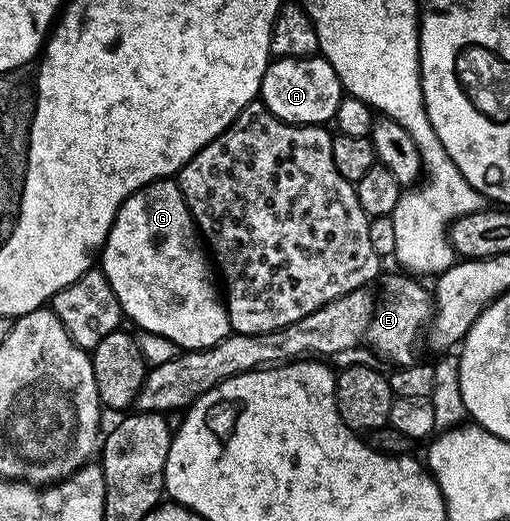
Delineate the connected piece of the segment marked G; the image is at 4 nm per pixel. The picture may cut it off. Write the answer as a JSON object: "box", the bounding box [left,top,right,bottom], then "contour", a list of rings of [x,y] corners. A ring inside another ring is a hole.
{"box":[99,179,231,351],"contour":[[[162,179],[160,181],[152,181],[150,185],[144,185],[142,189],[132,193],[132,195],[121,204],[119,211],[115,215],[115,219],[111,223],[111,231],[107,235],[105,246],[101,248],[99,268],[102,273],[107,275],[107,283],[111,283],[111,291],[115,291],[115,299],[119,299],[122,314],[124,314],[128,320],[130,317],[130,319],[138,325],[136,328],[140,330],[140,332],[163,335],[163,339],[171,339],[171,343],[175,343],[178,350],[181,351],[186,349],[206,349],[215,343],[219,343],[224,337],[229,336],[231,332],[229,328],[229,311],[222,294],[219,292],[218,282],[217,285],[213,282],[213,277],[215,278],[214,266],[211,264],[210,258],[207,256],[206,250],[199,240],[199,230],[193,223],[193,216],[187,207],[187,203],[183,199],[181,188],[178,187],[176,180]]]}

